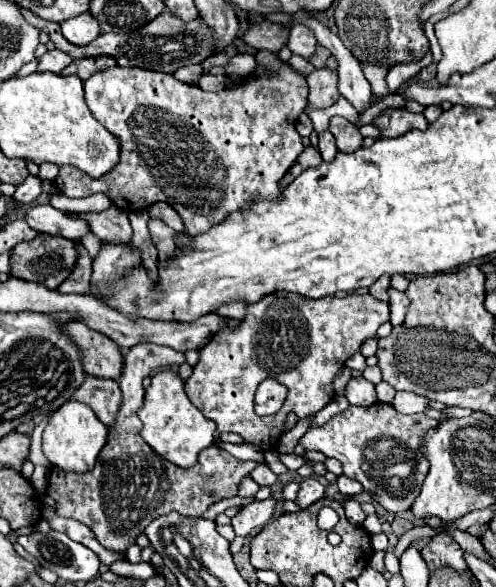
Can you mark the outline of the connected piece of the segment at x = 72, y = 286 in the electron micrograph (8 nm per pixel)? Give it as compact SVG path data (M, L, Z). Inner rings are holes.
M79 241L75 243L75 249L77 249L77 261L75 261L75 267L73 267L71 275L59 285L61 293L89 293L91 257Z

